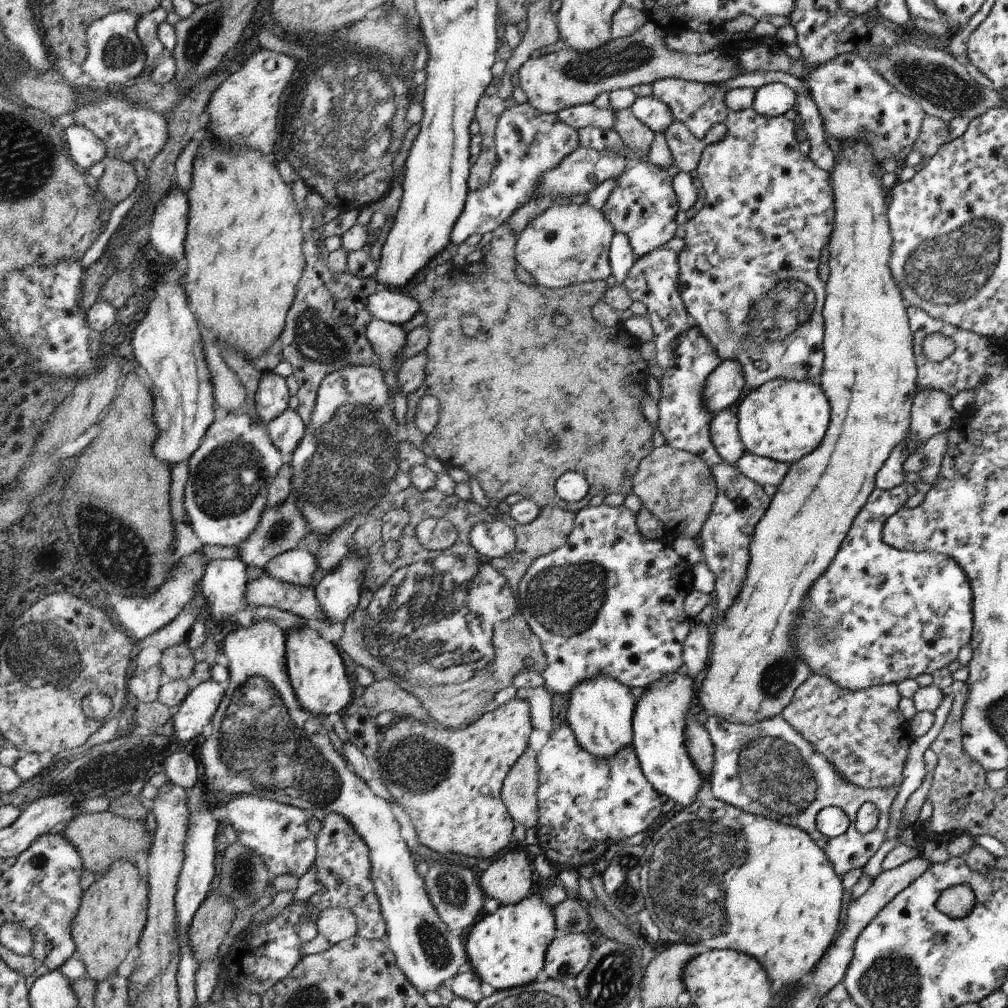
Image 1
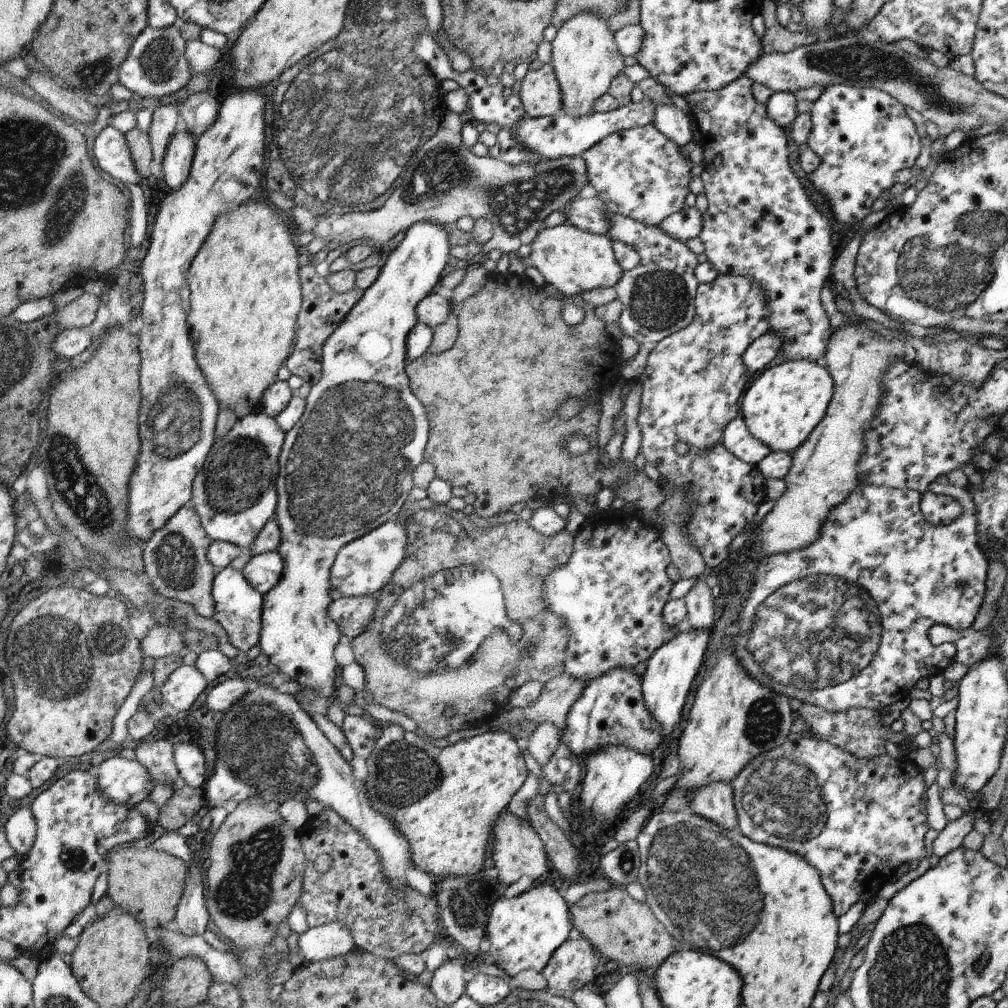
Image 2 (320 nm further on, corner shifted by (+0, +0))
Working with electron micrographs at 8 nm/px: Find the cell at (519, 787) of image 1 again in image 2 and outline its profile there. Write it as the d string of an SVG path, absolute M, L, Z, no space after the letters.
M550 721L538 724L534 732L525 741L530 754L540 766L544 766L553 756L560 743L559 728Z

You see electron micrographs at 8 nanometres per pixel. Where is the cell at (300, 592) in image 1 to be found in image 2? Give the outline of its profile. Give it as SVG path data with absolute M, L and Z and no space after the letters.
M345 596L331 602L330 615L340 625L340 632L351 640L368 628L373 621L377 604L375 596Z

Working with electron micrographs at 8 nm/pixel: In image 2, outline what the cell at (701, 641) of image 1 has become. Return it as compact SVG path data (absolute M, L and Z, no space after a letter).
M706 574L698 576L695 584L683 597L692 629L710 630L714 622L714 598L705 578Z

